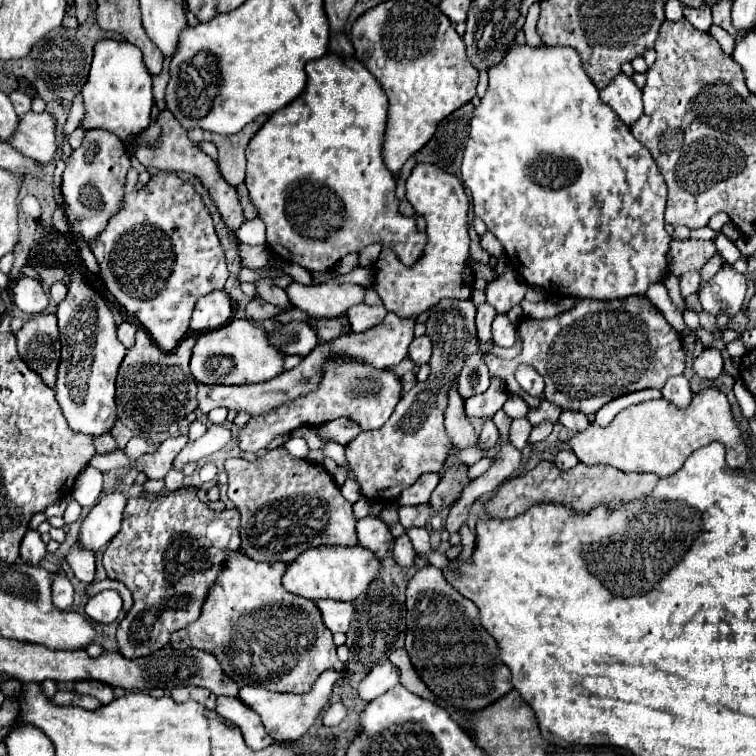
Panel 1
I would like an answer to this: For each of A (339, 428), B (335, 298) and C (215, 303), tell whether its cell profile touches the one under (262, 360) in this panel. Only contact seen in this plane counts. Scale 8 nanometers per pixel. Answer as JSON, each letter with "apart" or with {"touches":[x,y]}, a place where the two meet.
{"A":"apart","B":"apart","C":{"touches":[216,327]}}

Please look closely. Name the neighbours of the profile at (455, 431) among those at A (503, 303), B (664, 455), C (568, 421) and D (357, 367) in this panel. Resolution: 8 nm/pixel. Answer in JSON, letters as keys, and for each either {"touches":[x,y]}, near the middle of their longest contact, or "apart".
{"A":"apart","B":"apart","C":"apart","D":"apart"}

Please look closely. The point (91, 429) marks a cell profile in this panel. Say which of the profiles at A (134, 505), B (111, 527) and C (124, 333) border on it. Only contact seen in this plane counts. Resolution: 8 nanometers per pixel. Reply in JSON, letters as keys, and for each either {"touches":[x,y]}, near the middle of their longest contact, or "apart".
{"A":"apart","B":"apart","C":{"touches":[119,339]}}

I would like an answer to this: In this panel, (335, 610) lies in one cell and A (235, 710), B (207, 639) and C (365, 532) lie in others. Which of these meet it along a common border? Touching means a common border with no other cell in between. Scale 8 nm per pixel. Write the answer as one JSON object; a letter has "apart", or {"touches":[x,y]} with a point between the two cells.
{"A":"apart","B":{"touches":[321,620]},"C":"apart"}

